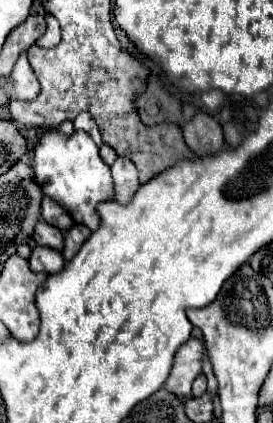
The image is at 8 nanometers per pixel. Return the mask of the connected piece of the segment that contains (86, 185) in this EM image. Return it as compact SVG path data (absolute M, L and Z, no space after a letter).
M49 130L43 132L41 138L37 140L37 146L33 150L33 180L41 186L43 194L49 196L51 200L55 200L57 204L61 204L71 218L77 224L85 224L89 226L89 230L95 230L99 226L99 216L95 212L99 202L107 202L113 200L115 192L113 192L113 180L111 180L111 172L109 166L105 166L105 162L99 156L99 148L97 144L89 138L89 134L85 134L83 130L75 130L71 136L65 138L65 134L61 130Z

